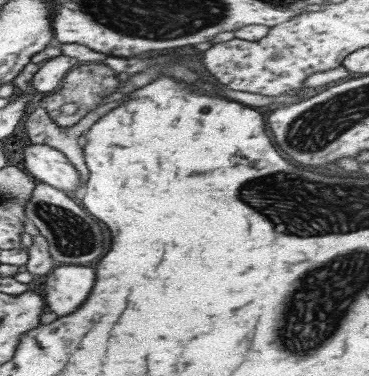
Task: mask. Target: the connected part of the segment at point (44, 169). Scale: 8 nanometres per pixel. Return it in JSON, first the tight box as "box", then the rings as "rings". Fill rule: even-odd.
{"box":[23,143,81,196],"rings":[[[32,143],[23,150],[24,168],[34,179],[69,196],[79,188],[81,180],[78,171],[59,150],[50,145]]]}

